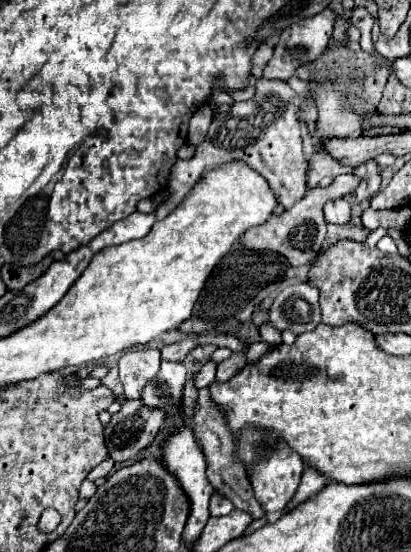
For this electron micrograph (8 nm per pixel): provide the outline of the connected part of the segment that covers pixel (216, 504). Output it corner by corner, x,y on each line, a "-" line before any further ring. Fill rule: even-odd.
215,490
213,496
211,496
211,514
213,516
223,516
223,514
229,514
231,510
233,510
231,500

